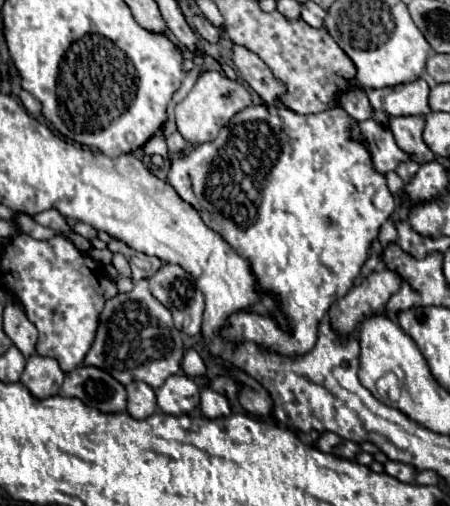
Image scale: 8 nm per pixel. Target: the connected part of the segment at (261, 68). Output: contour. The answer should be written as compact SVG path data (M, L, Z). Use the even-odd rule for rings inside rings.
M234 45L232 53L232 61L242 79L262 97L262 101L266 101L268 105L280 101L280 97L286 93L286 85L278 77L274 77L270 67L266 67L266 63L246 47Z

